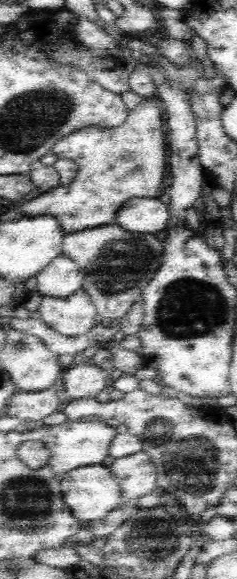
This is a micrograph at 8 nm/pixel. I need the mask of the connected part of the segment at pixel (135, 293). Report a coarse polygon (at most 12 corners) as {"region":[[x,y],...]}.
{"region":[[114,223],[66,234],[97,320],[117,324],[164,243]]}

